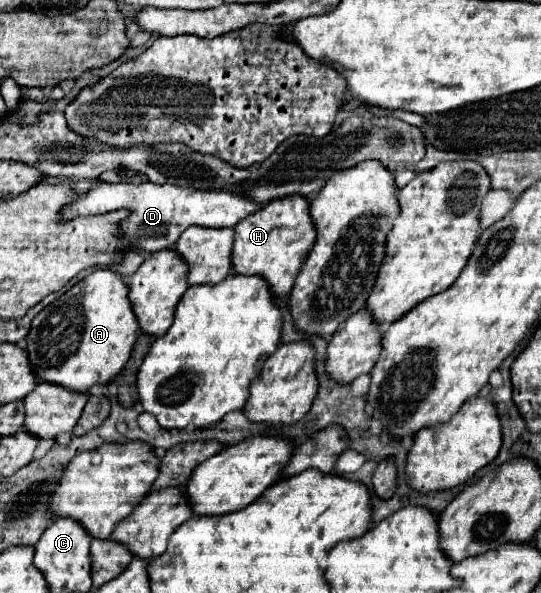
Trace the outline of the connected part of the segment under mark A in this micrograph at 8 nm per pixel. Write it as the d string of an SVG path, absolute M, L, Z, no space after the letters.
M96 269L34 317L32 329L26 337L26 353L30 367L34 369L34 377L38 377L38 383L46 381L62 385L64 389L72 389L74 393L88 393L92 385L106 385L122 371L122 367L130 359L136 331L138 321L134 319L134 311L128 299L128 287L124 285L122 275L112 269Z

